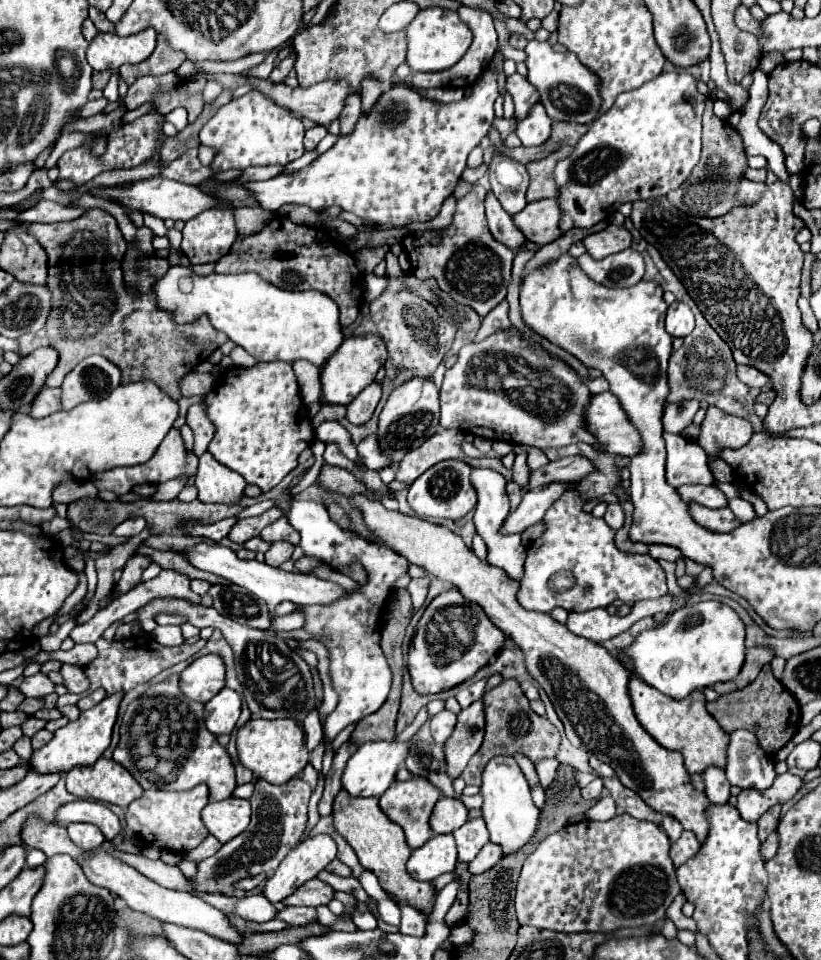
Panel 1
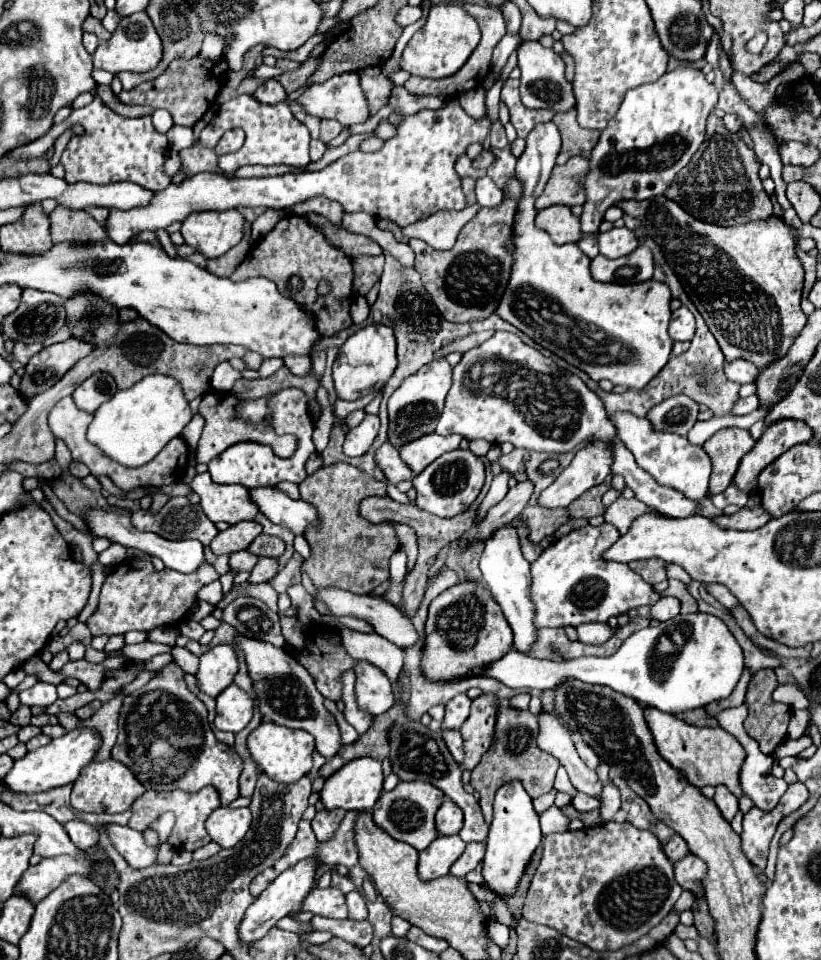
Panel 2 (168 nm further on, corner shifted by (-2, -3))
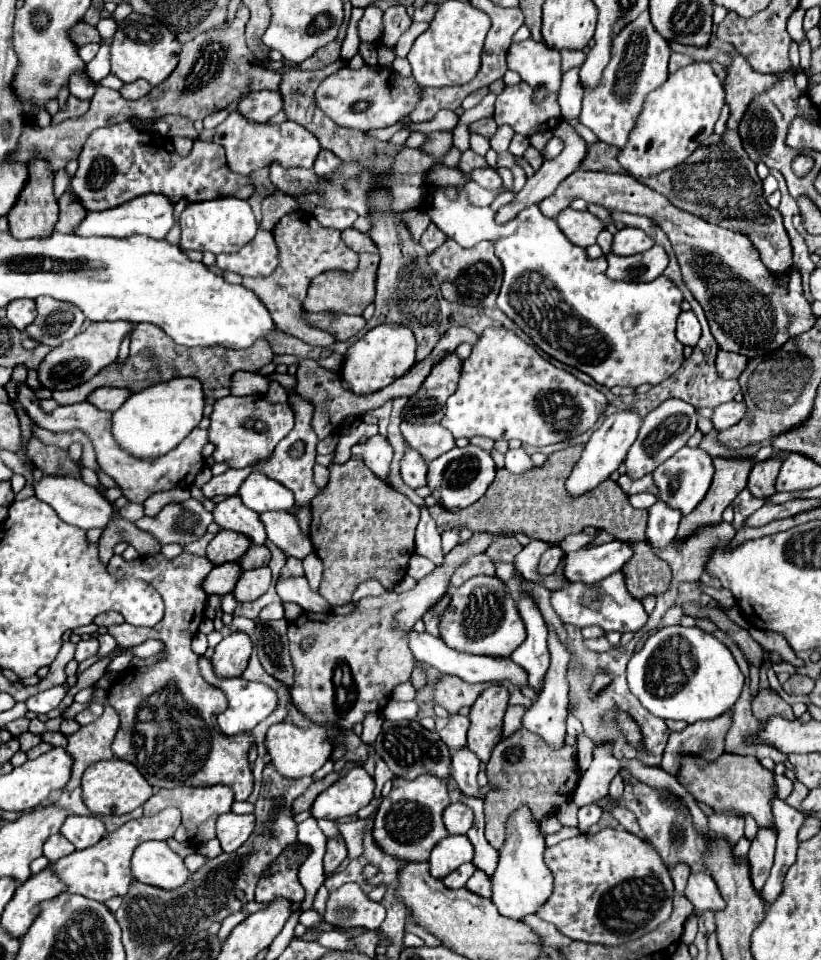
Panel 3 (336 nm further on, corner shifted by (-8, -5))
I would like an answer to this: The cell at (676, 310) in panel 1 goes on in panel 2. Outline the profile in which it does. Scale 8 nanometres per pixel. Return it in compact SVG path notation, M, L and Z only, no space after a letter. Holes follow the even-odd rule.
M680 307L672 313L672 321L670 321L670 337L674 341L692 341L696 331L696 323L694 323L694 315L690 313L690 309Z

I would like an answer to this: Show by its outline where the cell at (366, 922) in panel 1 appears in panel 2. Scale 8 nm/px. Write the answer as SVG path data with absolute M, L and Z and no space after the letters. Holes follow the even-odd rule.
M358 891L348 893L348 895L346 895L346 903L348 903L348 909L350 909L350 919L362 921L362 919L368 917L366 901L364 901L364 897L362 897Z

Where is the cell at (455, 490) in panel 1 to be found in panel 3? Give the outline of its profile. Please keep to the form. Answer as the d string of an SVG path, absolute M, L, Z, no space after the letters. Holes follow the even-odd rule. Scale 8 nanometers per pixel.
M468 445L464 449L454 447L428 465L428 487L444 509L456 511L456 509L466 509L472 503L476 503L494 481L494 475L496 475L496 465L490 453L474 445Z

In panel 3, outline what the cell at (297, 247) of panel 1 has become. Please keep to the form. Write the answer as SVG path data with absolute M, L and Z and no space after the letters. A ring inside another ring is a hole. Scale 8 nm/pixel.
M306 211L284 215L272 233L274 233L274 239L276 239L276 245L280 251L278 269L274 269L274 273L270 273L270 277L264 277L264 279L242 279L242 285L246 289L254 291L260 297L260 301L270 309L272 319L280 331L284 331L292 337L300 337L302 341L306 341L310 345L330 347L336 341L336 337L324 329L312 327L304 319L306 311L302 309L302 301L306 299L306 289L308 289L310 281L314 277L318 277L318 273L326 273L326 271L352 273L352 269L358 267L358 253L354 253L340 239L338 229L322 227L314 219L314 215L310 215Z

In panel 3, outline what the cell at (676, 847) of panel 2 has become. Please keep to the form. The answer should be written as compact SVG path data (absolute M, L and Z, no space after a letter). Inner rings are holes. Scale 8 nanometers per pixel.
M676 865L670 869L670 875L672 875L672 881L674 881L674 887L676 891L684 891L686 887L686 881L688 881L688 875L690 875L690 867L688 865Z

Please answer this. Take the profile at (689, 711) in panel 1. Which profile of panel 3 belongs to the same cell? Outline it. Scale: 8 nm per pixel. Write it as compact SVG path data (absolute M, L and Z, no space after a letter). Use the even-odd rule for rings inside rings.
M722 753L716 761L706 761L704 757L682 757L682 769L678 769L678 783L696 799L706 805L710 805L714 811L726 811L734 809L740 815L752 815L760 827L774 825L772 823L772 811L770 811L770 799L776 793L774 787L774 773L764 769L760 761L752 755L736 755L736 753Z

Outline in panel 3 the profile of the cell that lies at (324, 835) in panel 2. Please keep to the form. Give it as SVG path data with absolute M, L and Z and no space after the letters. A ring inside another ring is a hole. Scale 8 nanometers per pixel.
M342 835L330 837L326 841L326 855L324 855L324 871L332 873L342 861L346 859L346 841Z

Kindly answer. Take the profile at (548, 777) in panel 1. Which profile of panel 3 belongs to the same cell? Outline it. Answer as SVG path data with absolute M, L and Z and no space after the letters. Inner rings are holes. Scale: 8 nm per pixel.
M568 801L568 803L564 803L564 805L556 811L556 817L558 817L558 821L560 821L562 825L574 827L574 825L578 825L576 811L578 811L578 805L574 805L574 801Z

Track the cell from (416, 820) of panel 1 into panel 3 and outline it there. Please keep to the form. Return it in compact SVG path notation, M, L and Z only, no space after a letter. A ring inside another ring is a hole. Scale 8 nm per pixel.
M422 775L414 781L396 777L390 795L382 799L374 817L374 841L392 857L406 861L428 861L434 845L448 835L442 823L442 811L448 803L448 789L438 777Z

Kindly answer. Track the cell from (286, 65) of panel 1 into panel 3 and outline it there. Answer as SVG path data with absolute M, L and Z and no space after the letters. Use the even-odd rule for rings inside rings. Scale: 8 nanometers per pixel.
M254 91L244 97L238 105L238 111L250 121L266 123L278 111L282 111L282 93L278 91Z

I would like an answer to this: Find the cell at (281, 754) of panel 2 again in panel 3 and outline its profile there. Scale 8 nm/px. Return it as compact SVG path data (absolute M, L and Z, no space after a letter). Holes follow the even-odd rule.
M282 721L278 725L272 725L268 729L264 745L266 745L266 751L272 759L272 765L278 769L278 773L282 777L290 777L290 779L314 775L330 759L330 753L332 753L332 745L330 745L328 735L322 727L302 729L290 721Z

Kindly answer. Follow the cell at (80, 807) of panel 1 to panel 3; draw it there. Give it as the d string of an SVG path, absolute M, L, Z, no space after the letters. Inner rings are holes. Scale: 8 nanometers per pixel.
M146 841L134 849L132 875L148 885L176 889L190 875L184 861L164 841Z

